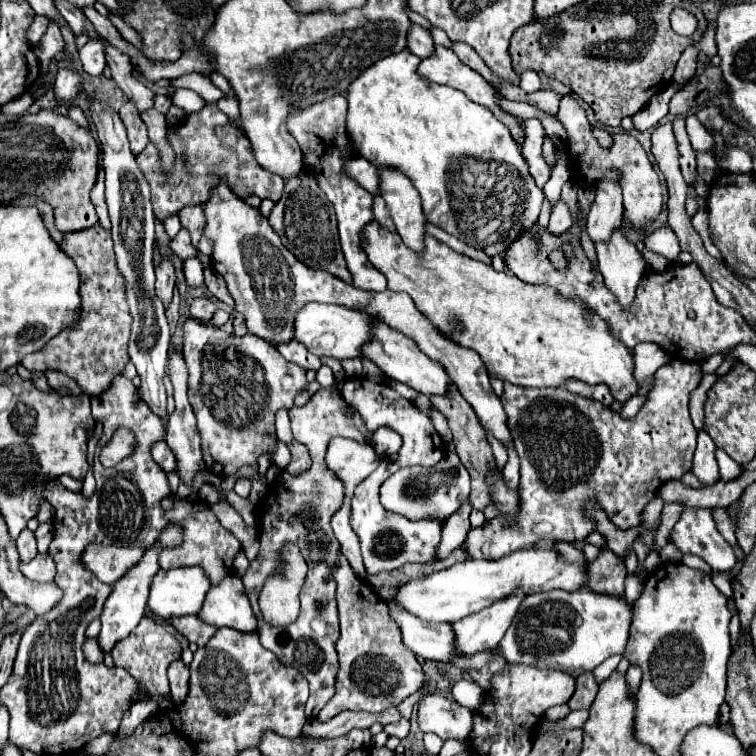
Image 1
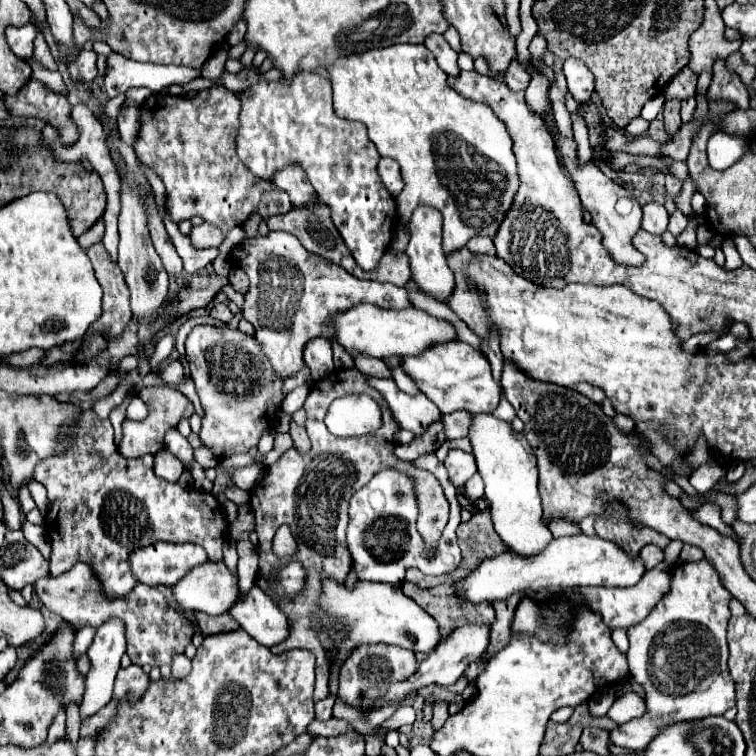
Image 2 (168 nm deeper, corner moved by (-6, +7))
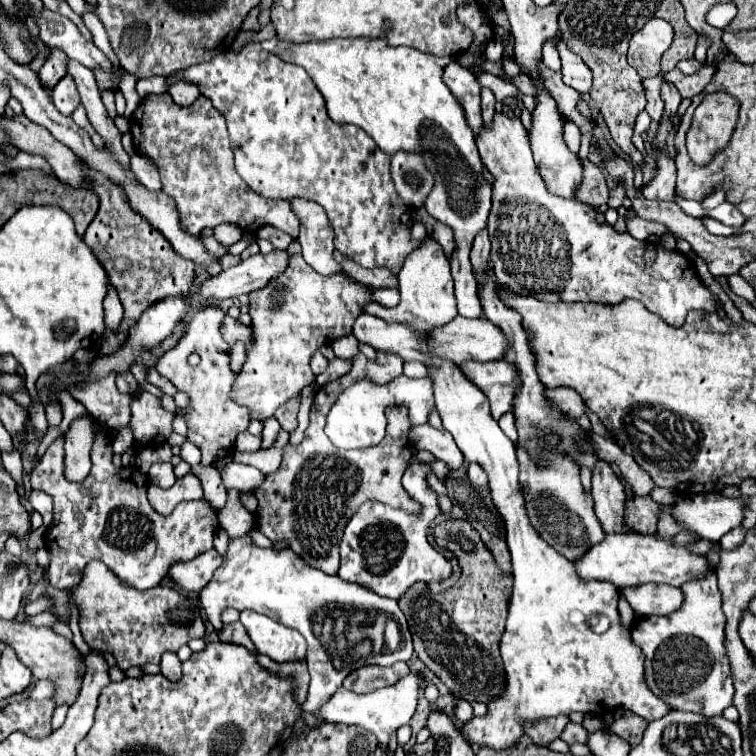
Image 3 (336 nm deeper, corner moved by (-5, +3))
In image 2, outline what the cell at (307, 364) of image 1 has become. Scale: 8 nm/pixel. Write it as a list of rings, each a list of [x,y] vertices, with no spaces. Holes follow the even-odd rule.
[[[322,337],[312,339],[304,349],[304,361],[310,367],[310,375],[314,381],[322,379],[324,375],[334,371],[332,363],[332,347],[330,341],[324,341]]]

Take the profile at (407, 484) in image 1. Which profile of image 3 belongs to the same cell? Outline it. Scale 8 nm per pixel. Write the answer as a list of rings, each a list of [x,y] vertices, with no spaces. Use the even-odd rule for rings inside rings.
[[[419,425],[419,427],[411,427],[409,429],[409,443],[419,449],[431,451],[439,461],[447,463],[449,469],[463,469],[465,467],[465,459],[463,453],[459,451],[457,443],[453,441],[453,437],[447,431],[439,431],[431,425]]]

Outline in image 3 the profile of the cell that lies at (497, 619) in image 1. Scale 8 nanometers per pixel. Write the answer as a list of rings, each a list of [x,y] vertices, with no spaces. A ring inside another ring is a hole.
[[[409,673],[407,677],[403,677],[401,681],[397,681],[395,685],[371,691],[371,693],[353,693],[347,689],[339,689],[329,703],[325,703],[319,711],[315,711],[315,715],[323,717],[327,723],[345,723],[345,725],[359,725],[371,733],[377,735],[377,739],[387,745],[389,743],[389,735],[391,731],[399,729],[401,725],[407,725],[417,709],[417,695],[419,695],[419,687],[427,685],[429,679],[421,673]]]

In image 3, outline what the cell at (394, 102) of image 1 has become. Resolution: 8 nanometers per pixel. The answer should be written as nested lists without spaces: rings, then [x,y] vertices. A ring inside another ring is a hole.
[[[269,39],[261,42],[261,47],[283,61],[301,65],[311,75],[325,97],[329,117],[335,123],[353,123],[361,127],[387,155],[405,151],[423,157],[425,167],[435,179],[435,185],[425,199],[425,209],[455,233],[451,273],[455,279],[459,315],[481,317],[477,281],[467,265],[467,257],[475,235],[487,225],[493,185],[483,177],[485,165],[479,157],[465,109],[441,79],[443,67],[451,59],[419,53],[413,47],[389,47],[381,39],[329,39],[309,41],[305,45]]]

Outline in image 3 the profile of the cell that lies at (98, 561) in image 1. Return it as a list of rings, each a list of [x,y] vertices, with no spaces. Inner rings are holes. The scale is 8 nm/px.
[[[205,551],[189,561],[177,561],[169,567],[167,577],[173,579],[183,591],[201,591],[209,583],[213,571],[223,563],[223,557],[217,551]]]

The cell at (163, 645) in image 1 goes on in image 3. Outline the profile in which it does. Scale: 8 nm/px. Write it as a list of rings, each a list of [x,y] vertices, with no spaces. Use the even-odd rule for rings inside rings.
[[[91,561],[85,567],[79,585],[69,591],[69,607],[77,607],[79,611],[79,629],[87,645],[115,655],[121,671],[135,665],[161,663],[165,651],[175,653],[187,645],[189,639],[205,635],[199,605],[181,591],[167,585],[137,591],[119,581],[101,561]]]

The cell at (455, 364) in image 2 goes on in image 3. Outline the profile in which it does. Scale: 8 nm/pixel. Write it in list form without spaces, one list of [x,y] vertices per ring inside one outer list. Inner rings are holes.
[[[463,361],[461,373],[477,385],[491,403],[493,419],[511,411],[511,399],[519,385],[519,373],[507,361]]]

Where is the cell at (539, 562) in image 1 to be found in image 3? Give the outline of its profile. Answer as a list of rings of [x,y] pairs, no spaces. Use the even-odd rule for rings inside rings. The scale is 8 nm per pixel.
[[[607,535],[601,543],[589,547],[581,557],[571,561],[577,575],[585,581],[609,581],[617,589],[637,587],[643,583],[667,583],[667,585],[683,585],[693,577],[701,577],[711,571],[707,557],[693,555],[685,549],[685,545],[673,545],[671,539],[663,539],[659,535]]]

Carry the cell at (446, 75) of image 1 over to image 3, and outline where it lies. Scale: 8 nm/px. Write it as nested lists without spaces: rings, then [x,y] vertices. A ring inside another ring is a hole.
[[[495,111],[493,115],[493,121],[491,125],[483,125],[479,135],[477,135],[477,147],[479,147],[479,153],[481,153],[481,159],[485,161],[489,173],[495,177],[495,185],[493,185],[493,207],[491,207],[491,213],[489,213],[489,223],[487,223],[487,229],[489,229],[489,241],[491,241],[491,259],[493,259],[493,271],[495,271],[495,277],[501,285],[509,285],[509,289],[521,293],[521,295],[533,295],[541,301],[551,301],[551,303],[557,303],[557,301],[593,301],[593,303],[605,303],[605,305],[615,305],[623,299],[637,299],[641,301],[647,309],[651,309],[653,313],[657,313],[659,317],[663,317],[669,325],[673,327],[681,327],[685,323],[685,317],[691,309],[699,309],[699,311],[719,311],[721,309],[721,301],[719,297],[709,289],[709,285],[705,285],[705,281],[699,277],[699,273],[695,271],[695,265],[689,261],[687,255],[683,255],[681,251],[669,251],[665,249],[663,245],[659,243],[649,243],[649,241],[639,241],[635,239],[629,231],[615,231],[615,225],[609,225],[609,223],[603,223],[599,225],[593,217],[593,209],[585,203],[579,203],[579,201],[565,201],[553,193],[549,193],[547,185],[545,185],[545,179],[541,177],[535,161],[533,161],[533,153],[531,153],[531,147],[529,147],[529,139],[527,139],[527,129],[523,127],[521,119],[519,117],[509,117],[507,113],[503,111]]]

